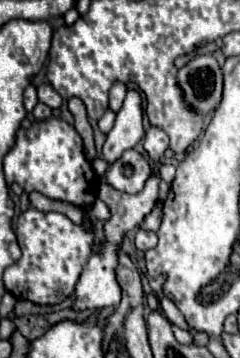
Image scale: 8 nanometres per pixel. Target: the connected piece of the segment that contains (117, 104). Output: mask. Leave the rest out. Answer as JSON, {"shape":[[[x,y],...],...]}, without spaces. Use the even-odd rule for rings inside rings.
{"shape":[[[114,84],[112,90],[110,90],[110,110],[112,110],[114,114],[122,108],[124,96],[126,96],[126,86],[124,86],[124,84]]]}

